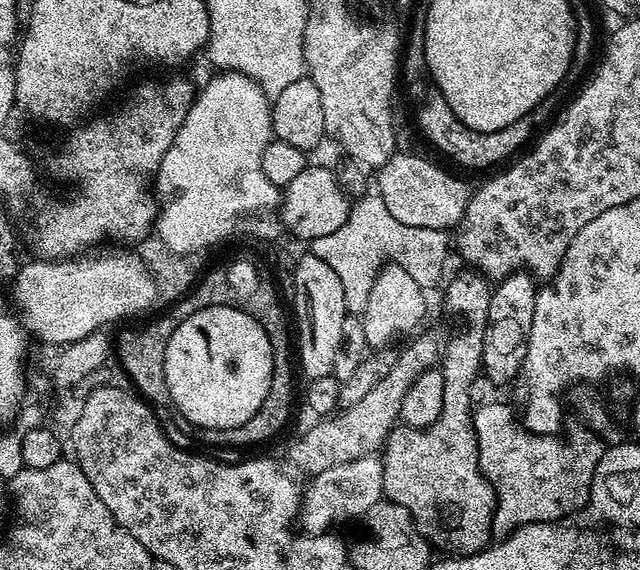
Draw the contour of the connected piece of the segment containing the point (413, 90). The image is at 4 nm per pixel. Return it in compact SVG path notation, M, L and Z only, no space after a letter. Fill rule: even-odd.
M416 34L410 37L408 49L406 47L403 49L402 80L403 83L404 80L408 83L408 96L412 99L410 108L414 113L414 124L419 135L421 137L424 135L442 155L449 156L454 163L461 164L464 168L492 168L500 163L503 165L533 139L531 119L528 118L508 124L497 132L479 132L465 126L454 114L454 110L450 110L446 98L440 93L440 87L432 83L428 75L428 60L424 57L423 35ZM414 111L416 111L416 116ZM507 156L512 157L507 158Z

